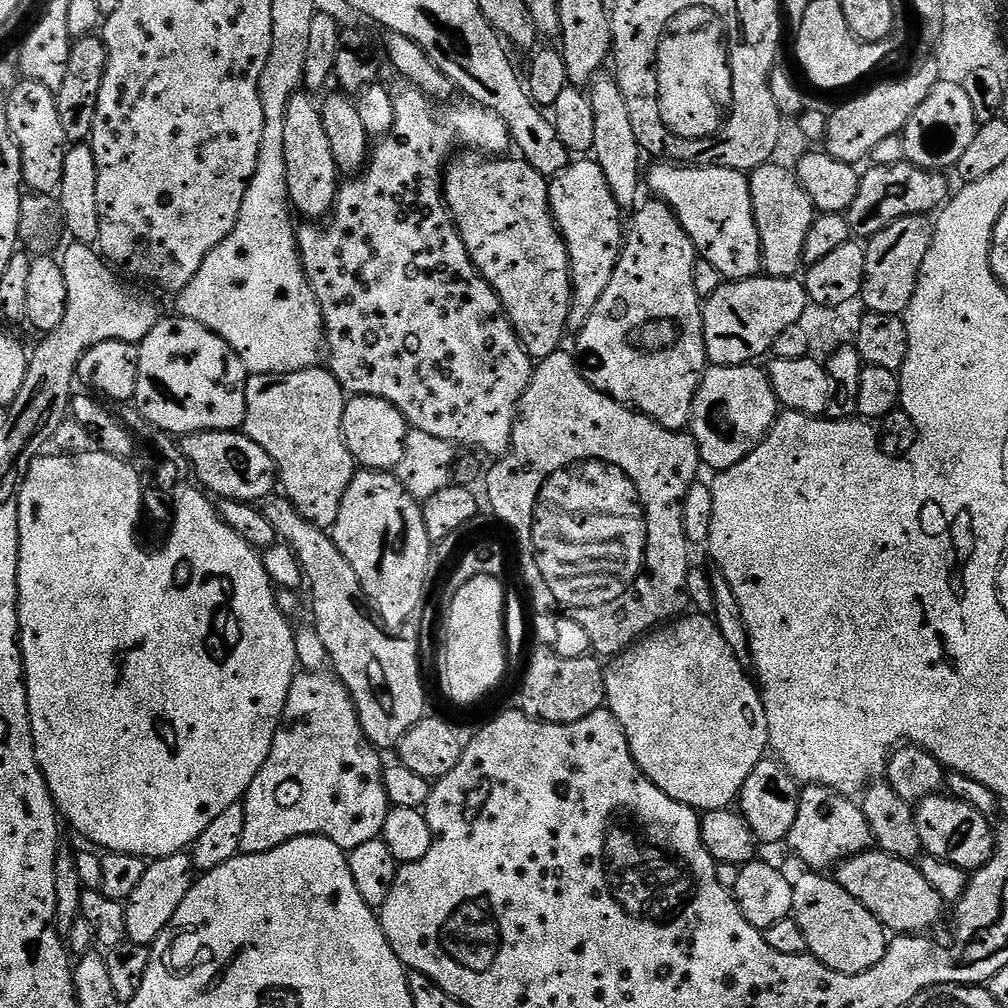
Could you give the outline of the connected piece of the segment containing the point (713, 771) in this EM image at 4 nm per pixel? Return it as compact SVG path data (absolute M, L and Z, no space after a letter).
M681 615L679 618L665 623L662 630L653 631L637 640L631 648L621 652L605 667L604 681L608 691L606 707L609 712L614 714L614 718L618 718L618 722L626 734L626 742L630 746L630 754L637 766L644 771L646 778L650 778L650 782L654 782L654 786L658 786L658 790L662 790L662 794L674 798L674 802L682 802L686 806L705 813L729 807L739 797L746 778L750 778L750 770L754 770L754 766L758 766L758 762L765 759L770 745L764 698L760 694L759 687L754 683L753 677L749 673L749 677L744 673L745 665L736 657L734 650L730 650L730 645L726 643L726 638L722 638L722 630L718 630L712 616L688 615Z

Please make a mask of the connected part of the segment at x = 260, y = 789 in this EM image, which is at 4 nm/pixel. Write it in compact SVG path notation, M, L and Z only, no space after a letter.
M328 670L301 671L290 686L284 719L280 721L270 754L242 801L246 830L242 830L241 853L269 852L299 836L324 836L345 850L377 839L383 833L390 807L384 785L385 765L380 764L379 755L364 736L356 704L344 683Z

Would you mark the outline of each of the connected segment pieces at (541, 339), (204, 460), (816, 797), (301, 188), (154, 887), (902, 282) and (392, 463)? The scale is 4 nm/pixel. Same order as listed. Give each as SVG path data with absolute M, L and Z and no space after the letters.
M460 154L444 172L444 205L456 222L456 229L474 262L498 294L506 314L533 361L550 358L561 351L564 332L569 331L568 315L572 305L572 267L568 265L568 247L556 229L548 197L549 181L525 160L485 158L480 154Z
M243 431L196 432L193 436L183 437L182 444L184 456L188 459L193 474L200 479L199 487L213 497L256 504L267 501L275 493L272 491L277 491L276 463L270 458L270 454L266 454L266 450L262 450L262 446L258 446L258 442L244 435Z
M820 784L805 785L801 789L798 817L794 820L786 844L811 871L833 869L848 858L873 847L872 830L863 807L851 800L849 795Z
M304 90L290 98L286 106L286 135L282 150L286 150L286 182L291 207L299 215L301 212L305 221L320 222L336 205L336 193L342 173L334 162L326 126L322 126L320 104L311 99L315 100Z
M179 852L173 856L167 856L161 860L154 860L149 863L146 875L134 894L124 904L126 910L126 934L128 940L134 944L155 944L156 939L168 928L168 924L178 914L178 906L190 894L194 883L194 869L191 855Z
M907 216L895 220L886 230L867 241L866 274L862 304L868 312L877 312L887 316L900 316L910 306L910 298L914 298L916 283L922 270L922 262L926 258L926 250L930 250L933 221L928 216Z
M352 396L345 403L344 413L342 414L342 434L346 438L346 446L350 450L350 454L356 459L357 465L361 469L374 472L392 472L396 470L404 455L404 444L408 440L409 431L408 419L395 406L382 398Z

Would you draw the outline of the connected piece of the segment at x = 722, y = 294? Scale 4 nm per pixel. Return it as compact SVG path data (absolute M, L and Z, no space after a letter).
M767 274L752 276L749 280L734 280L721 283L718 290L708 300L703 301L704 337L706 338L706 354L712 366L742 366L759 361L759 356L767 357L774 346L774 338L782 334L782 330L801 323L805 318L804 311L810 308L808 291L799 279L774 278Z

